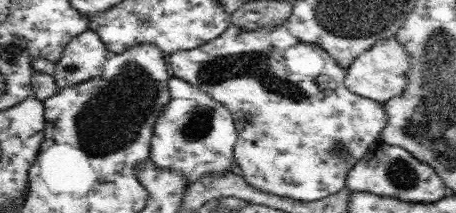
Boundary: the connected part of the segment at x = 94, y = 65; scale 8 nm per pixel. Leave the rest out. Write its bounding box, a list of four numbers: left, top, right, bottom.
[52,28,110,89]

